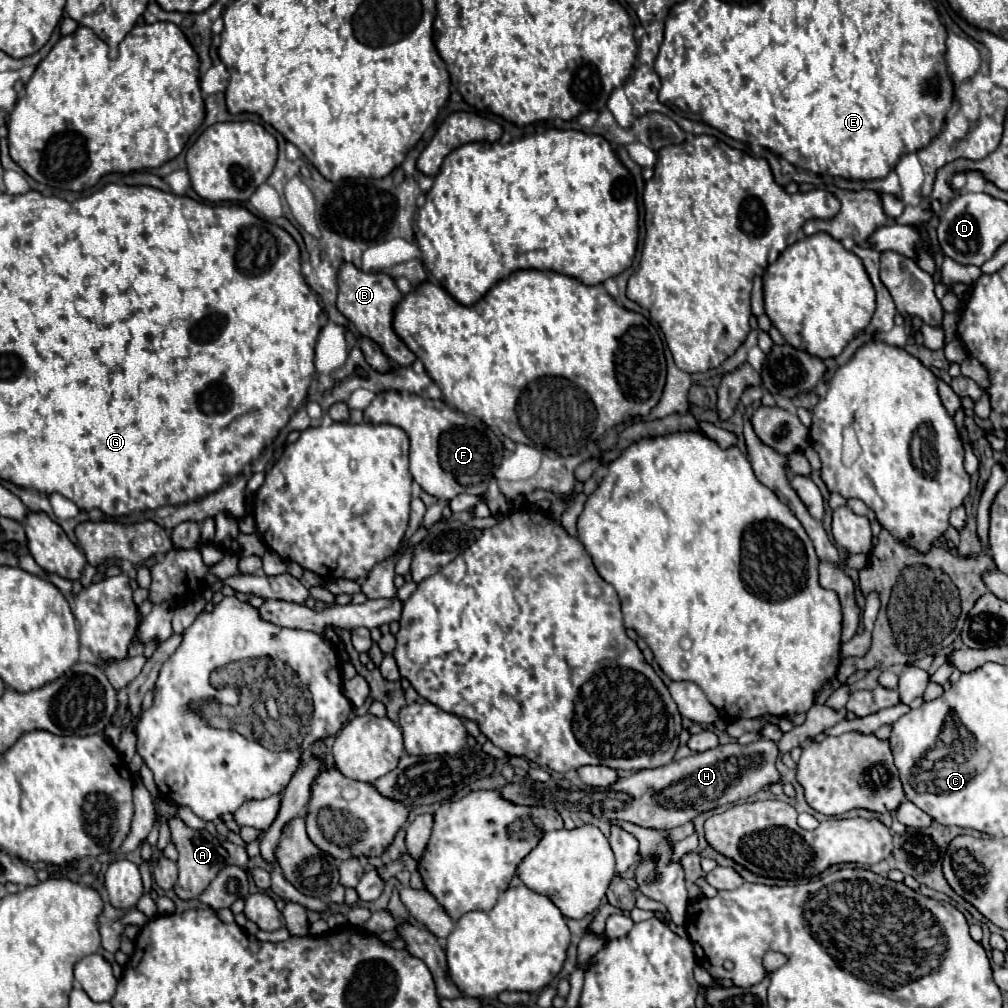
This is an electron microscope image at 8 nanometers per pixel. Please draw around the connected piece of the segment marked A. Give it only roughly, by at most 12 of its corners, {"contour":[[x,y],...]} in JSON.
{"contour":[[168,818],[182,900],[196,900],[224,866],[244,866],[242,846]]}

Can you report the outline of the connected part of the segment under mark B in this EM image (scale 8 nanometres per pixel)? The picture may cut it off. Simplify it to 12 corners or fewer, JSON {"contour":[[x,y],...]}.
{"contour":[[338,271],[338,310],[398,366],[414,352],[392,328],[394,278]]}

